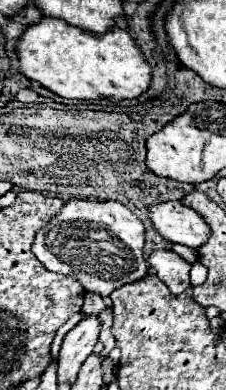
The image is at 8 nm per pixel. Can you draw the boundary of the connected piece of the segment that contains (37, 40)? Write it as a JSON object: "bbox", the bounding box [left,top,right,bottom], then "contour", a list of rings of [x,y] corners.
{"bbox":[16,16,150,100],"contour":[[[44,16],[38,24],[26,26],[18,38],[16,54],[20,60],[20,74],[70,100],[126,100],[140,96],[150,86],[150,66],[128,30],[122,28],[94,34]]]}

